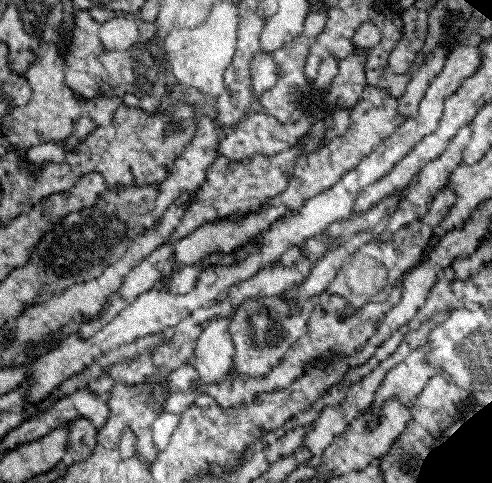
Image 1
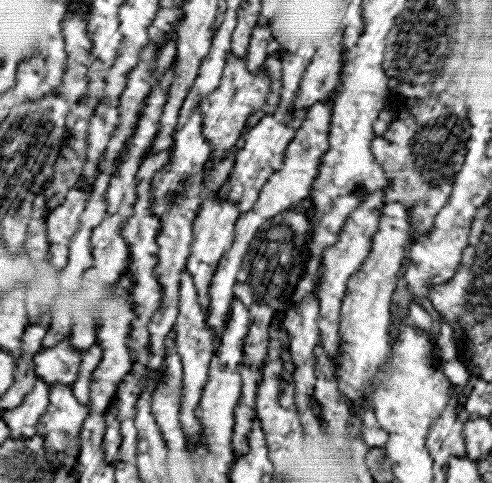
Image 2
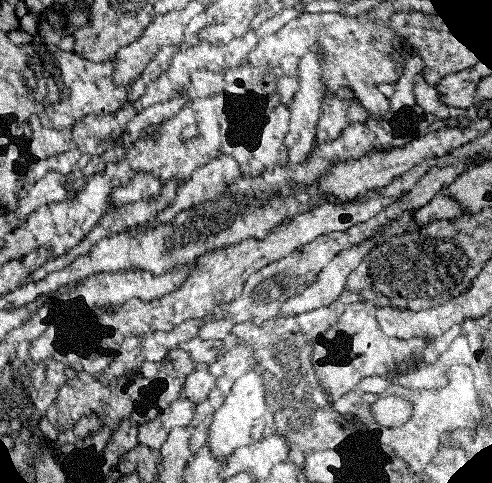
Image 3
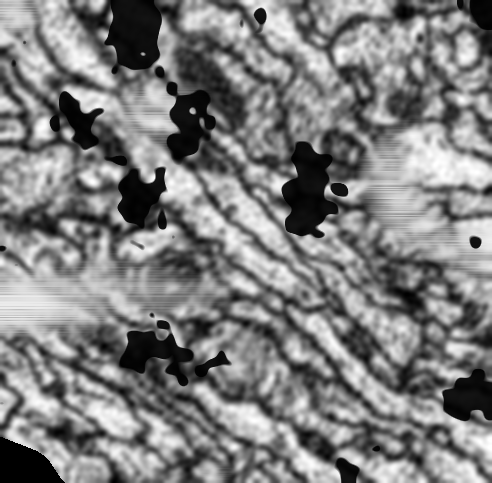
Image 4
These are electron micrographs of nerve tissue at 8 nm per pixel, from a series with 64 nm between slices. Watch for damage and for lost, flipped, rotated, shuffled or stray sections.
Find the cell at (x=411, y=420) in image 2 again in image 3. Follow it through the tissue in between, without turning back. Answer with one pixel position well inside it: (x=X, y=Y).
(x=238, y=422)

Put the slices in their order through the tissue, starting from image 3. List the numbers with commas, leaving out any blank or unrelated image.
3, 1, 4, 2

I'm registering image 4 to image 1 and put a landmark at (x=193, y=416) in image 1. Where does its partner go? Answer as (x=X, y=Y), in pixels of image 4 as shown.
(x=65, y=245)

